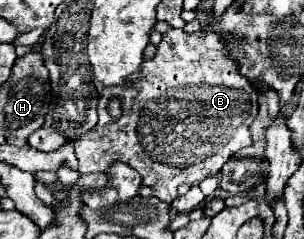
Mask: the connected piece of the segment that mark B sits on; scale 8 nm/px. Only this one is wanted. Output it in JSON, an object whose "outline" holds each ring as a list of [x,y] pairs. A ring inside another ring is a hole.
{"outline":[[[170,29],[168,33],[164,33],[162,37],[162,43],[158,45],[156,49],[156,55],[152,59],[146,59],[144,61],[144,77],[140,77],[140,81],[136,85],[132,85],[132,89],[104,89],[104,93],[100,93],[100,105],[98,105],[98,125],[96,129],[92,129],[90,133],[78,137],[74,141],[74,149],[76,149],[76,157],[80,161],[80,173],[96,173],[96,171],[108,171],[114,163],[124,163],[124,165],[130,165],[132,169],[136,169],[140,175],[142,175],[142,183],[152,187],[154,189],[154,195],[160,199],[160,201],[166,201],[166,203],[172,203],[176,199],[176,189],[178,185],[186,183],[186,185],[198,185],[202,179],[206,177],[214,177],[220,173],[222,165],[234,155],[238,153],[242,147],[248,147],[252,145],[252,133],[250,133],[250,125],[252,121],[256,119],[256,113],[258,113],[258,95],[254,93],[250,81],[240,73],[238,69],[238,63],[230,57],[228,53],[228,47],[224,47],[224,41],[222,37],[218,37],[216,33],[212,31],[206,31],[206,29],[200,29],[196,33],[186,33],[184,29]],[[112,97],[120,97],[120,103],[122,103],[122,115],[120,119],[112,119],[110,113],[108,113],[108,103]]]}

